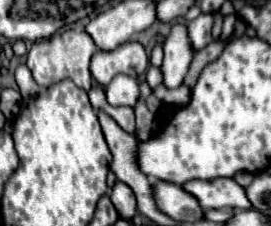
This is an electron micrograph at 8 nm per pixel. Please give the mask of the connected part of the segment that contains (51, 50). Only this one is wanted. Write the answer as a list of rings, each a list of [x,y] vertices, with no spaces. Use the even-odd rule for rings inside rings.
[[[70,28],[70,30],[64,30],[48,40],[42,40],[42,42],[36,42],[30,50],[28,50],[28,68],[34,76],[34,80],[40,84],[40,86],[52,86],[54,82],[60,82],[60,80],[66,80],[70,78],[78,88],[82,90],[90,90],[92,88],[92,75],[90,72],[90,61],[92,54],[96,52],[96,44],[94,40],[90,38],[90,34],[86,34],[84,28]]]

